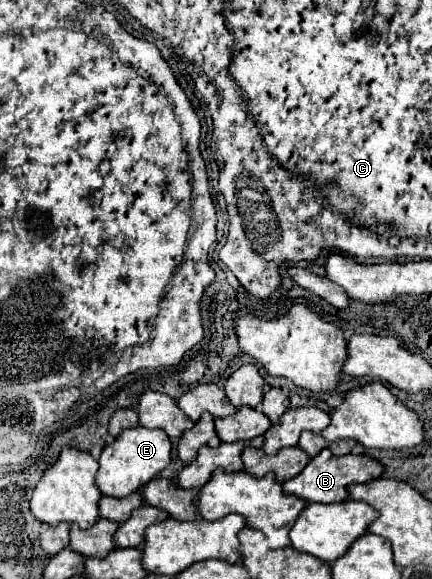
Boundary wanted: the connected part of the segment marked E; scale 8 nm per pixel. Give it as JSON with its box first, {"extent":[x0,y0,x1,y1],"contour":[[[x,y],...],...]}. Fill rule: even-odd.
{"extent":[96,428,172,498],"contour":[[[124,428],[114,442],[106,444],[100,454],[100,470],[96,472],[96,486],[100,486],[100,492],[104,496],[124,498],[132,492],[136,492],[142,484],[150,482],[158,472],[162,472],[170,462],[170,450],[172,444],[166,436],[166,432],[160,432],[160,428]]]}

